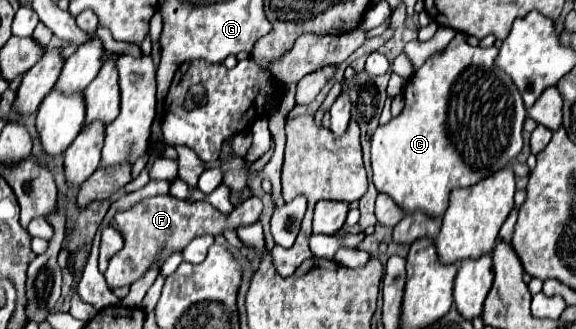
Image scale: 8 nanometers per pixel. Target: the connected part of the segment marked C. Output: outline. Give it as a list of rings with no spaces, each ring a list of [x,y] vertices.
[[[457,32],[455,38],[449,42],[449,46],[441,52],[441,54],[433,54],[405,84],[405,90],[403,90],[403,98],[405,98],[405,108],[399,116],[395,116],[391,122],[387,122],[385,126],[379,126],[371,138],[371,166],[373,166],[373,182],[375,182],[375,188],[379,192],[385,192],[389,194],[395,204],[405,212],[405,214],[413,214],[413,212],[423,212],[425,216],[429,218],[441,218],[447,210],[447,200],[449,200],[449,192],[455,190],[455,188],[467,188],[467,186],[473,186],[481,180],[485,180],[487,176],[495,174],[497,170],[505,168],[523,148],[523,138],[521,138],[521,130],[523,130],[523,120],[527,116],[527,110],[525,110],[525,104],[521,100],[521,94],[519,90],[513,86],[511,78],[495,66],[495,58],[497,58],[499,50],[497,46],[489,46],[489,48],[481,48],[481,46],[471,46],[467,42],[467,34],[461,34]]]

